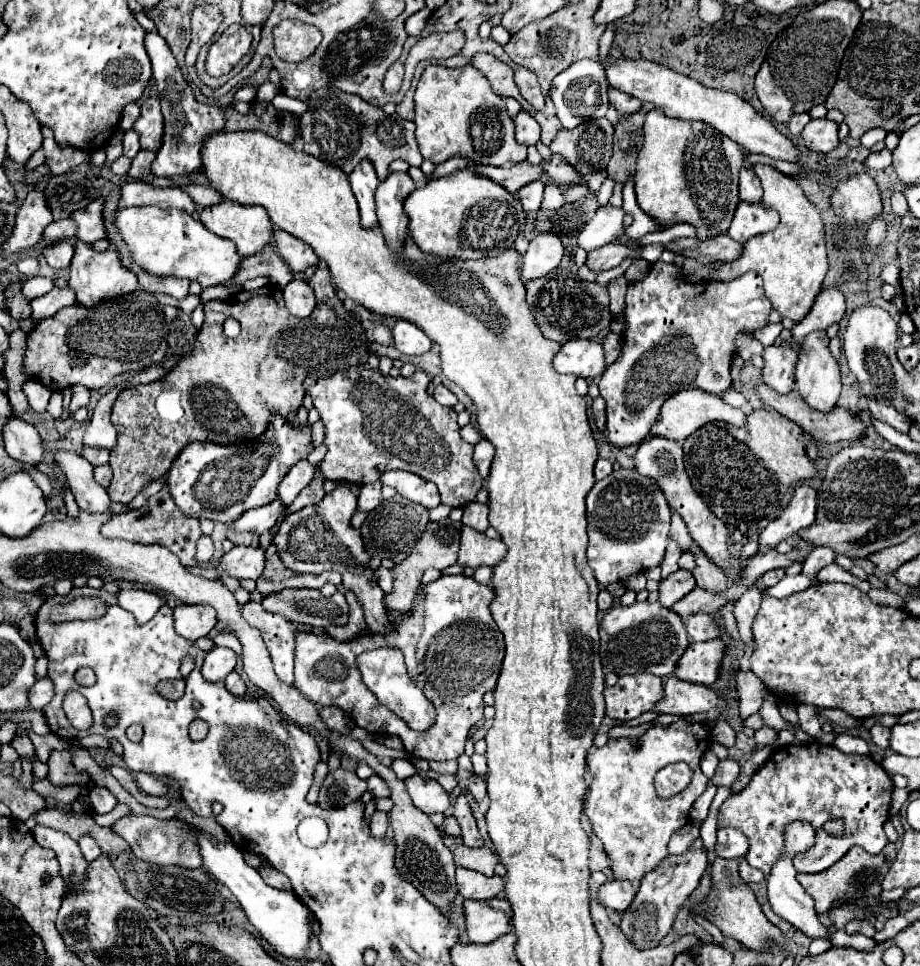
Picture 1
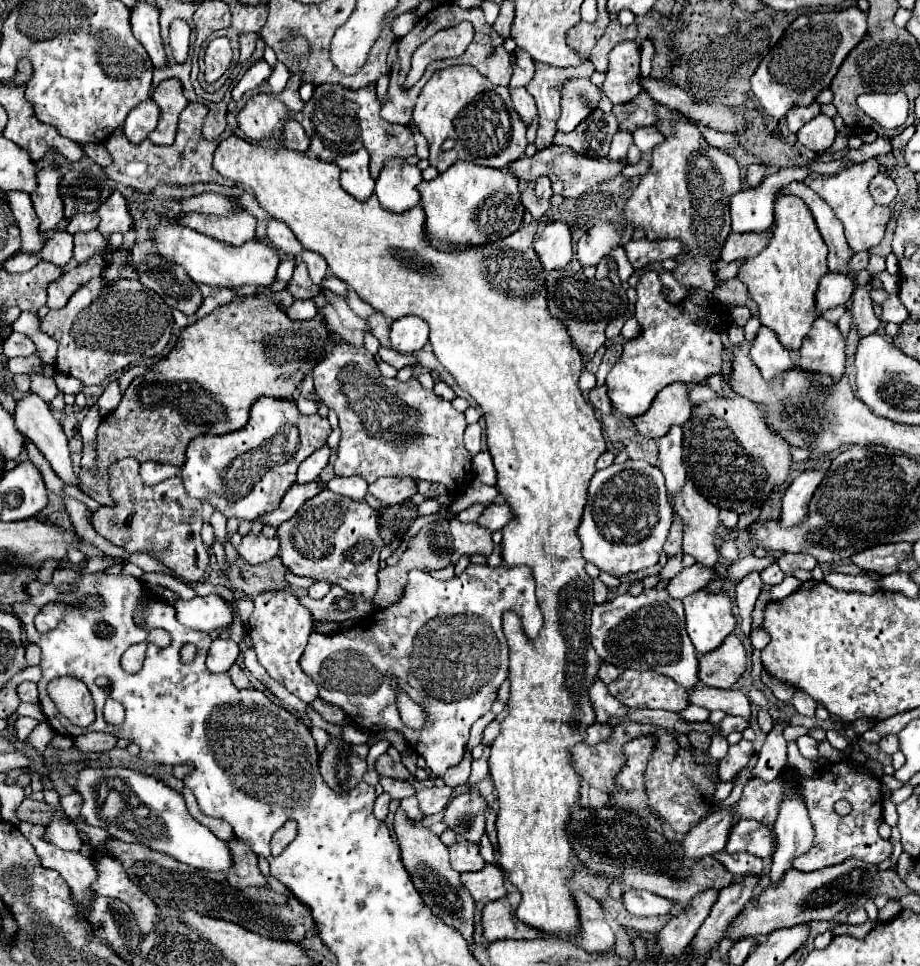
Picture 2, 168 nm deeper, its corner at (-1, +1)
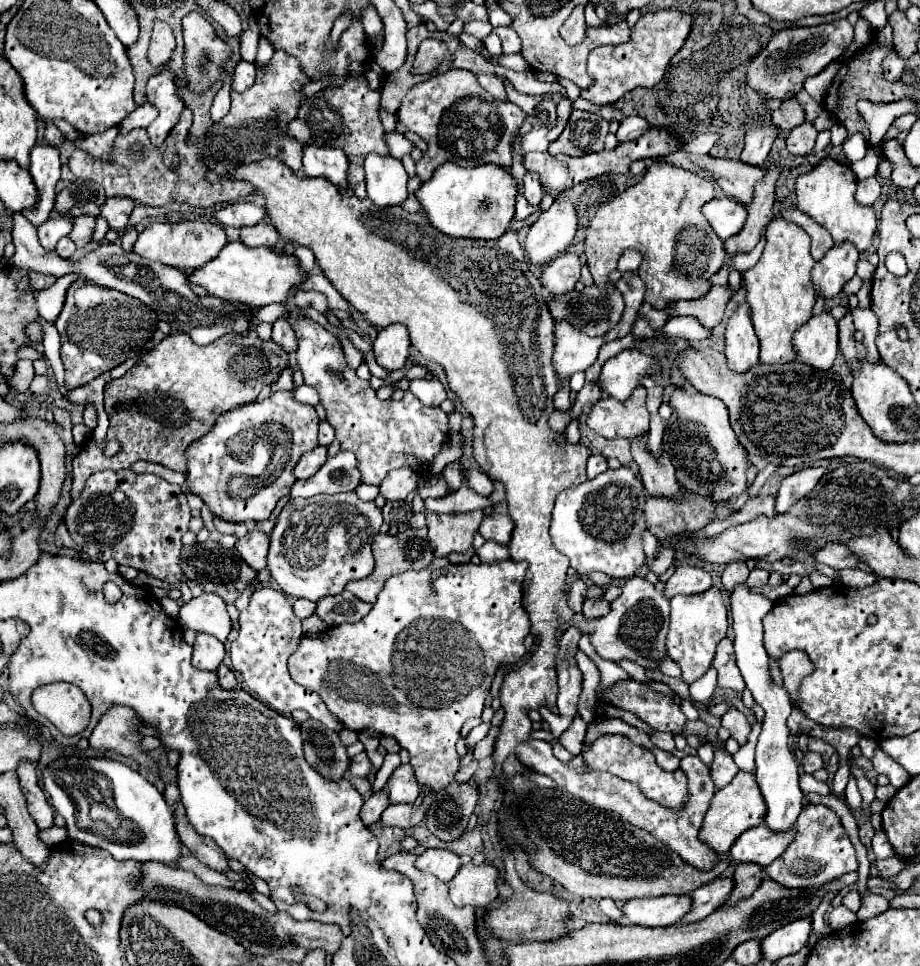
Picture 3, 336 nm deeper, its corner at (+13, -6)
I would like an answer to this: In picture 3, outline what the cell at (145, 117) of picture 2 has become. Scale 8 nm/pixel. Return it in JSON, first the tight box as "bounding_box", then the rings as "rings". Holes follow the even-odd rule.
{"bounding_box":[118,103,158,135],"rings":[[[150,103],[138,105],[128,117],[124,117],[124,119],[118,123],[118,133],[120,133],[120,135],[126,135],[126,133],[130,133],[132,129],[148,127],[156,117],[158,117],[158,111],[156,111],[154,105],[150,105]]]}

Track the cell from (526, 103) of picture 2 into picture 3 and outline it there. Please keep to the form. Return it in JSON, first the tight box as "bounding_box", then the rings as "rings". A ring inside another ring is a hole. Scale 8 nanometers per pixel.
{"bounding_box":[476,75,508,101],"rings":[[[476,75],[478,77],[478,83],[498,101],[508,101],[506,97],[506,89],[504,89],[504,83],[496,77],[496,75]]]}

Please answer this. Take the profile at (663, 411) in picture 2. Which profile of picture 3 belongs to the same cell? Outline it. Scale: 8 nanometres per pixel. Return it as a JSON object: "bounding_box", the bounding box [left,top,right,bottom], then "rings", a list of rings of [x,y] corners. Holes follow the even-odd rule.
{"bounding_box":[586,387,650,439],"rings":[[[640,387],[624,403],[612,401],[610,397],[600,399],[592,407],[586,423],[606,439],[636,439],[648,433],[648,419],[650,413],[646,409],[646,389]]]}

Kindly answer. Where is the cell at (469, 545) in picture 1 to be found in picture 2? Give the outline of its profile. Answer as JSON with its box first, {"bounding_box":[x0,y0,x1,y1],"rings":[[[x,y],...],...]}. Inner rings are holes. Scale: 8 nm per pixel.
{"bounding_box":[450,518,494,556],"rings":[[[456,518],[450,520],[450,532],[454,542],[454,554],[456,556],[472,556],[472,554],[490,554],[494,544],[490,538],[490,530],[478,526],[476,522],[464,524]]]}

